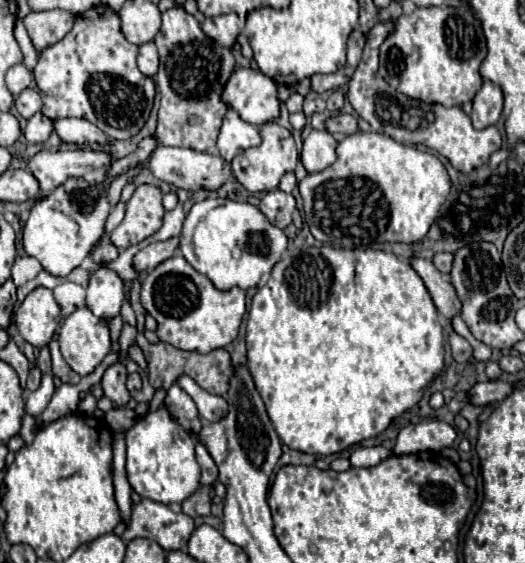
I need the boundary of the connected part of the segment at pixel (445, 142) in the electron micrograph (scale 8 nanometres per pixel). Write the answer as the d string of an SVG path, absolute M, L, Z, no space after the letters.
M382 20L378 22L366 38L364 54L360 58L360 64L354 72L354 76L348 82L348 102L352 108L362 116L374 132L386 134L402 144L408 146L426 146L444 158L458 170L458 172L472 172L474 168L480 168L488 162L490 154L500 150L502 136L496 126L488 126L484 130L474 130L468 114L464 114L462 108L452 106L446 108L442 104L426 104L414 98L404 96L396 88L392 88L380 74L378 74L378 48L380 44L394 32L394 20Z

